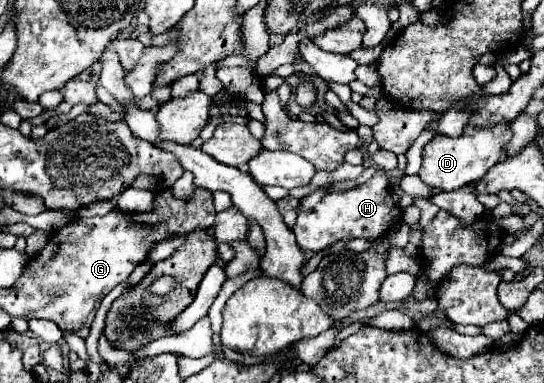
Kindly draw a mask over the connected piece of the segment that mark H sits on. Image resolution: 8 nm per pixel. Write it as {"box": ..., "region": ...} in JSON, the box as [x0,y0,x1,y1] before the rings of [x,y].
{"box":[293,170,401,252],"region":[[[377,170],[377,174],[351,190],[335,190],[333,186],[321,186],[313,194],[301,198],[297,210],[297,224],[293,232],[301,250],[319,252],[337,240],[353,238],[379,238],[387,234],[395,224],[401,222],[401,208],[391,198],[391,188],[387,184],[387,172]]]}

